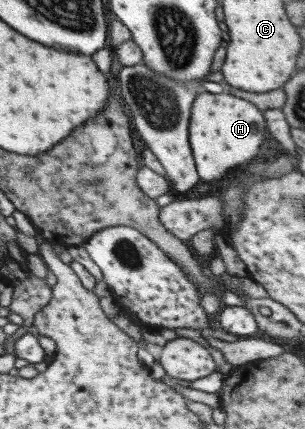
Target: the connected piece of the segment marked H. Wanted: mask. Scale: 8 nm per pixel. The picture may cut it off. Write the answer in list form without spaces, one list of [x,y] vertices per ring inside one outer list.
[[[200,94],[190,110],[188,142],[194,156],[194,166],[199,180],[215,188],[223,185],[224,178],[248,164],[260,150],[260,142],[266,136],[264,120],[260,112],[247,100],[238,100],[230,94]]]

